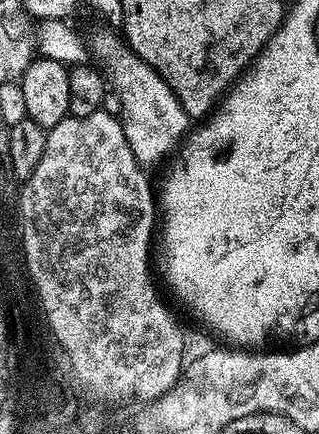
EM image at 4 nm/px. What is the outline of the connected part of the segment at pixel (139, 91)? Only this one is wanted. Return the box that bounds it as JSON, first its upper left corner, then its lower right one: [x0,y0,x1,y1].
[89,29,188,164]

